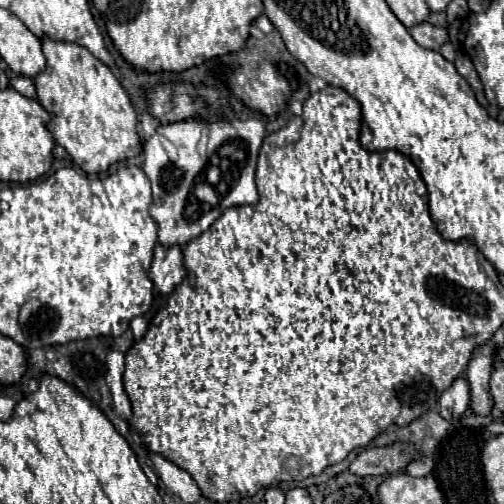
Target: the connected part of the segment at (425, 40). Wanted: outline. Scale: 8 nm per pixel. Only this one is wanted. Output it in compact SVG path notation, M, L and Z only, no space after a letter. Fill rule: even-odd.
M427 22L413 26L409 32L411 32L413 40L415 40L419 46L429 48L429 50L435 50L435 52L437 52L445 42L449 42L449 34L447 34L445 28L431 26L431 24L427 24Z

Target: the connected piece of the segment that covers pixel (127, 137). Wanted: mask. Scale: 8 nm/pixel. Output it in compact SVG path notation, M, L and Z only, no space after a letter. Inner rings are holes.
M43 38L43 54L47 68L33 78L37 100L47 112L55 114L49 122L49 130L73 162L87 174L99 174L111 164L137 156L141 152L137 112L113 72L79 44Z

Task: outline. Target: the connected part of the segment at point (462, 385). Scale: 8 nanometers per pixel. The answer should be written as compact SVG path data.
M457 378L441 396L439 400L439 414L445 420L459 418L469 408L471 396L469 396L469 382L463 378Z

